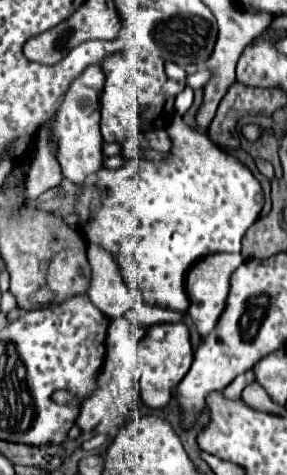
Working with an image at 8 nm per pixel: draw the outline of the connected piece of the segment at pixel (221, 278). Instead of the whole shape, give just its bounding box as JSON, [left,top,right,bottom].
[186,254,244,336]

